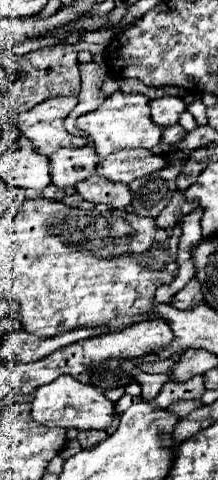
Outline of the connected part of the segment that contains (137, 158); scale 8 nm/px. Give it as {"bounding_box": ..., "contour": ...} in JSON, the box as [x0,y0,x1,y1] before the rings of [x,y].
{"bounding_box":[96,150,168,184],"contour":[[[122,150],[114,152],[98,162],[96,172],[112,182],[130,184],[134,178],[142,178],[150,172],[168,166],[164,156],[156,156],[150,150]]]}

